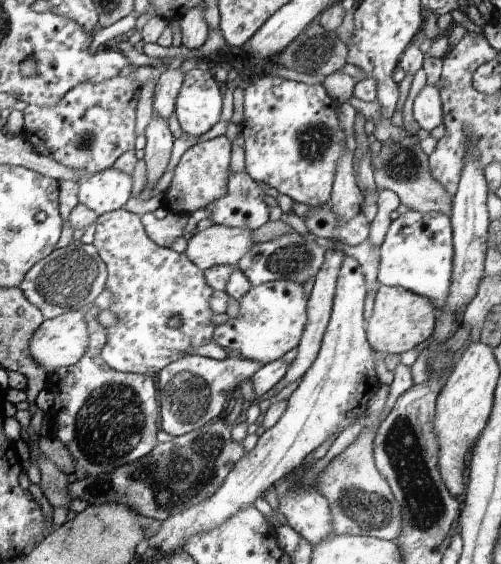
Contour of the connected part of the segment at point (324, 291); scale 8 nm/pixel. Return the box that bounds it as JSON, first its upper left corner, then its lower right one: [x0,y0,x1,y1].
[259,237,347,399]

